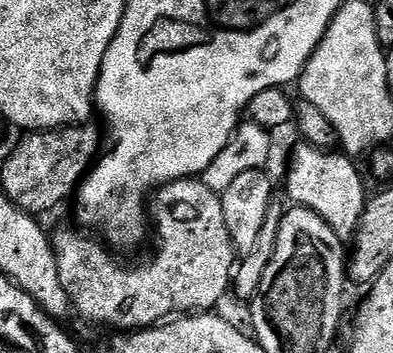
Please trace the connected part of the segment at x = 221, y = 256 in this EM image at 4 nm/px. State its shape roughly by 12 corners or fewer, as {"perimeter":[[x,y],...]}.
{"perimeter":[[154,191],[154,255],[52,234],[71,307],[114,332],[213,311],[236,251],[219,191]]}

